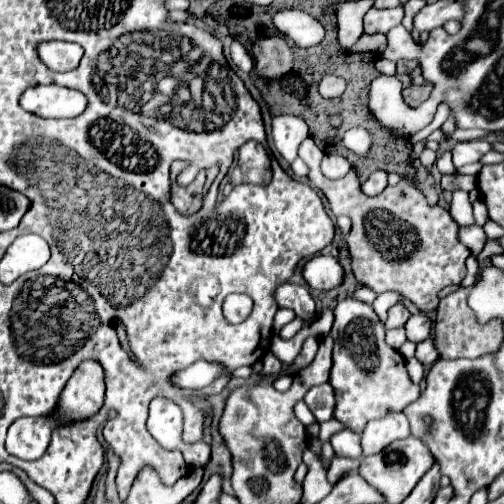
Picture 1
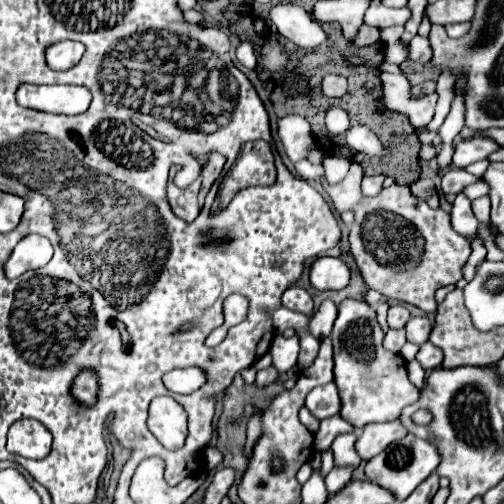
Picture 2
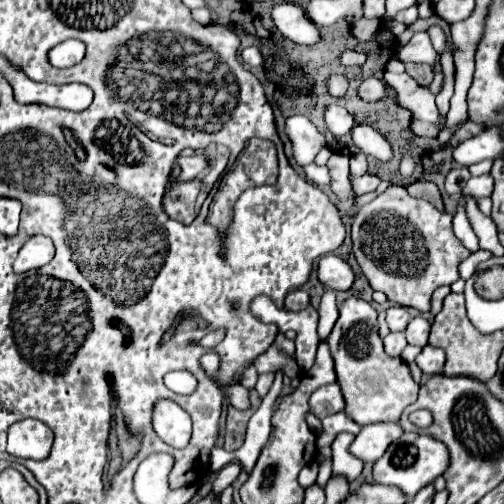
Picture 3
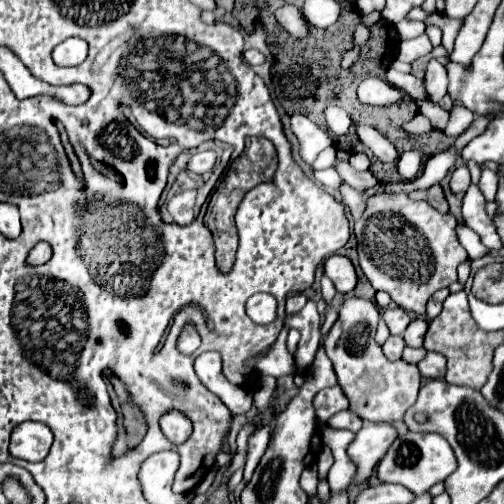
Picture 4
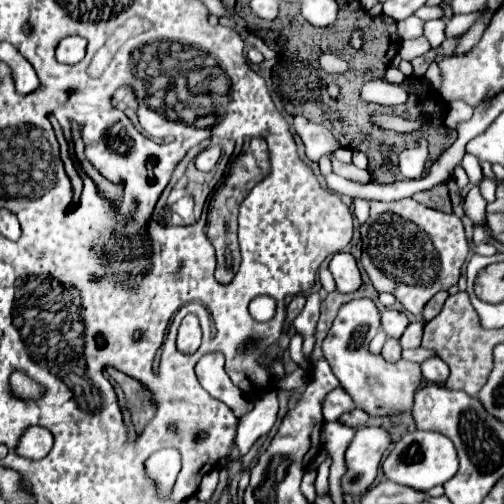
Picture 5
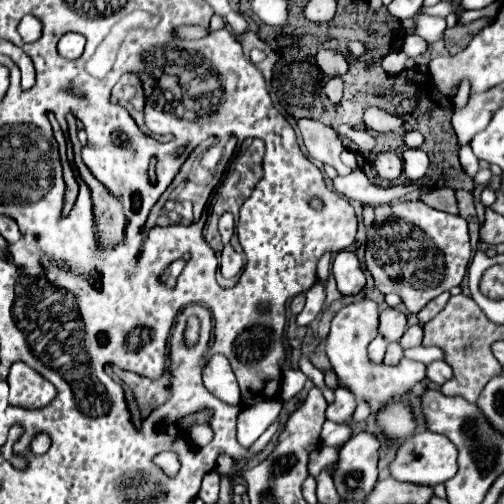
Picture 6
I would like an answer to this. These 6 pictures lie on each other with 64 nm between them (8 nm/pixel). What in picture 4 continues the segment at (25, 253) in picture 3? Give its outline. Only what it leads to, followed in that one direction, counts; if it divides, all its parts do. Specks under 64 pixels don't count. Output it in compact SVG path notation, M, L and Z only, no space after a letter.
M38 242L38 244L34 244L34 246L30 248L30 252L28 252L28 256L26 256L26 262L28 262L30 266L38 266L38 264L48 262L50 258L52 258L52 248L50 248L50 244L48 244L48 242Z

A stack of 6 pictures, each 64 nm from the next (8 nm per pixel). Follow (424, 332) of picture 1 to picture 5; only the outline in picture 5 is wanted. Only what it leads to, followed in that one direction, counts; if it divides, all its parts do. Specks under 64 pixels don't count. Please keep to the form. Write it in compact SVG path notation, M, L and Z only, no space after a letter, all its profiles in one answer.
M412 322L400 338L402 348L418 348L422 342L422 330L424 330L424 322Z

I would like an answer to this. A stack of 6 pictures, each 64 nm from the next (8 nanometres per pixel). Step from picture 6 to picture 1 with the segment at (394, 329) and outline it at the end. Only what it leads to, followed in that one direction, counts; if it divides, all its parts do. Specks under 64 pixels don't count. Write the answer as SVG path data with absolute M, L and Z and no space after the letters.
M398 302L398 304L394 304L390 310L388 310L388 320L386 320L386 328L396 328L396 326L404 326L406 324L406 320L410 318L410 312L408 312L408 308L402 304L402 302Z

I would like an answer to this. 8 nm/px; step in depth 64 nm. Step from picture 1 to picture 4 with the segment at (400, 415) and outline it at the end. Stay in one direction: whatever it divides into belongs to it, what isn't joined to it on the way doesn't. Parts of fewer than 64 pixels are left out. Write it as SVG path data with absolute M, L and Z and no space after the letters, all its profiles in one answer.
M366 424L348 446L348 456L358 466L354 484L362 484L370 478L372 468L382 460L388 446L396 440L398 430L392 424Z

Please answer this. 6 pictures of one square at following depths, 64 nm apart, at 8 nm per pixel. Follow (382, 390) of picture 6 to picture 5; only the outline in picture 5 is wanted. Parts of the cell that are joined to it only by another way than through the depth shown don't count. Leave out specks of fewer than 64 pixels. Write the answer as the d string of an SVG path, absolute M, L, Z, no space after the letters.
M358 298L346 302L328 332L328 336L322 342L324 358L330 362L336 378L340 380L340 386L350 394L354 404L362 408L368 416L374 418L392 418L400 416L402 412L410 410L412 404L406 404L414 400L414 394L422 382L420 364L398 360L394 364L386 362L382 354L370 352L370 341L380 328L380 312L376 304L368 298Z

